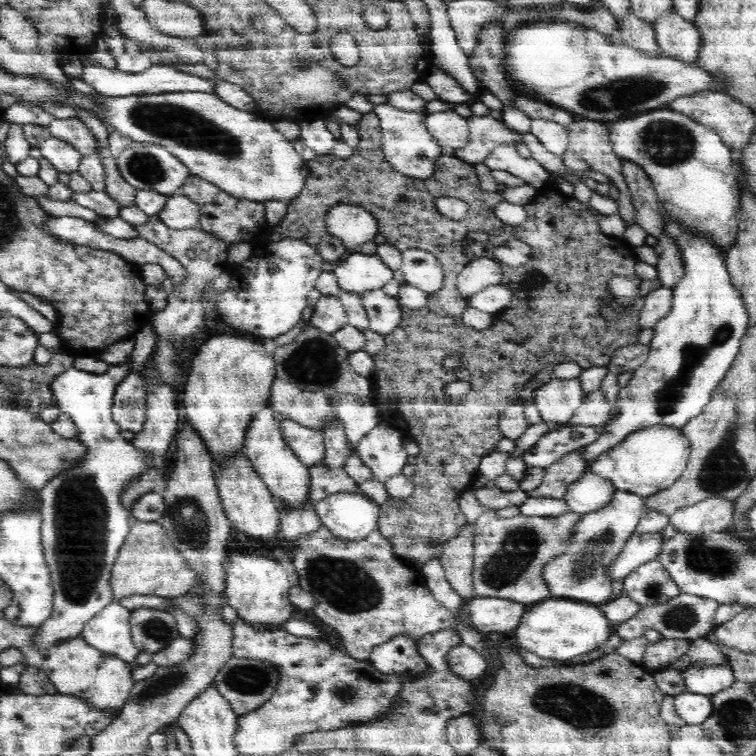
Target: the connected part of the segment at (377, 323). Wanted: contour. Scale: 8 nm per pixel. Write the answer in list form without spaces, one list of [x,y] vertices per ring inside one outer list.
[[[376,289],[361,292],[361,298],[370,320],[370,330],[387,335],[398,328],[402,321],[403,308],[397,297],[388,296],[383,289]]]

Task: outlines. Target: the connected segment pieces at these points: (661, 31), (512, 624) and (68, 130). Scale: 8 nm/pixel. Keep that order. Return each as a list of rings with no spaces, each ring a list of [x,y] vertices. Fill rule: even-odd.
[[[676,11],[670,15],[660,16],[654,22],[654,32],[657,33],[660,55],[676,57],[686,62],[698,59],[701,52],[702,36],[698,26],[693,21],[687,21]]]
[[[475,596],[468,604],[469,622],[483,635],[497,632],[510,636],[520,624],[526,608],[529,607],[522,601]]]
[[[76,117],[54,119],[49,124],[49,129],[52,137],[58,137],[73,144],[84,158],[97,157],[98,139],[80,119]]]

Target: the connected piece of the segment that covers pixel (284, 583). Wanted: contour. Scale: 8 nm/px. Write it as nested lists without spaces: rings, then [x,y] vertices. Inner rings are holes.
[[[238,553],[228,556],[225,561],[226,591],[225,599],[233,608],[239,620],[251,624],[255,628],[280,628],[290,618],[295,606],[288,600],[290,594],[290,580],[284,571],[277,553],[273,556],[263,556],[248,553]]]

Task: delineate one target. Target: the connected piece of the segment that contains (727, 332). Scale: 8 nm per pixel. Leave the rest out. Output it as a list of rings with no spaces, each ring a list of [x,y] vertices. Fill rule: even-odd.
[[[666,212],[664,220],[667,231],[665,234],[677,242],[684,255],[684,276],[676,287],[672,288],[673,304],[670,313],[653,326],[654,338],[648,346],[649,351],[644,362],[633,370],[631,379],[626,386],[619,389],[617,398],[612,403],[612,406],[617,406],[617,415],[613,419],[608,418],[604,424],[603,435],[584,448],[582,457],[587,464],[593,463],[598,456],[621,444],[630,433],[656,425],[682,428],[688,419],[698,416],[710,400],[714,388],[730,370],[748,328],[750,317],[742,297],[731,284],[724,252],[719,252],[720,249],[714,241],[706,240],[704,236],[695,236],[694,233],[688,233],[686,229],[676,225]]]

